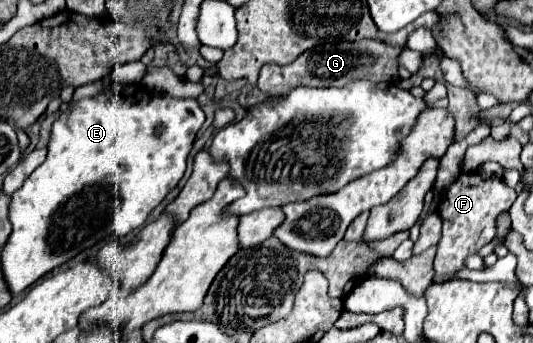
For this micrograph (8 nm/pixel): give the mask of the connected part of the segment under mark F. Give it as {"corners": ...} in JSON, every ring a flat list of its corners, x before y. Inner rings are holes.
{"corners":[[462,173,440,197,438,215,444,223,442,239,434,259,436,275,456,273,464,267,464,259,478,253,480,247,488,245,496,235,496,219,510,209,516,199,516,191,510,189,500,177,484,177,480,173]]}

